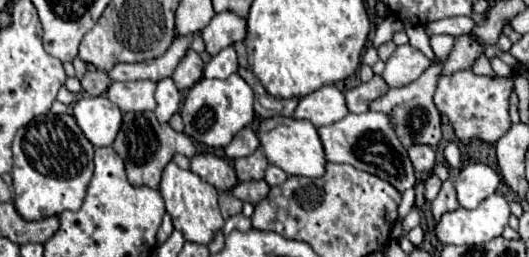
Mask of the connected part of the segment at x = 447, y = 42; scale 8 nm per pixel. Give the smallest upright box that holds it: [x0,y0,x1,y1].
[431,35,457,59]

